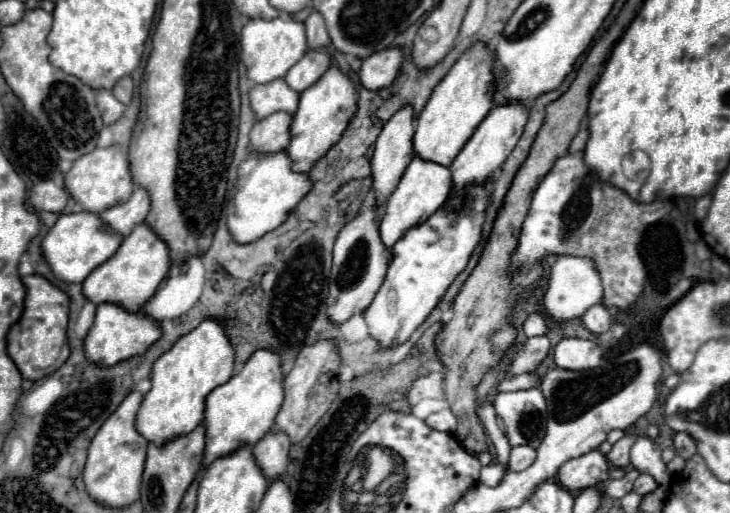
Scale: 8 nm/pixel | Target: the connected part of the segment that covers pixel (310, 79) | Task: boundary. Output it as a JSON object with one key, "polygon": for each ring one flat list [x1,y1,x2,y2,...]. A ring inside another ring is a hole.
{"polygon":[[316,49,316,51,308,51,284,77,284,81,290,85,290,89,294,89,296,93,306,91,310,85,314,85,322,73,326,73,326,69,330,67,330,55,324,49]]}

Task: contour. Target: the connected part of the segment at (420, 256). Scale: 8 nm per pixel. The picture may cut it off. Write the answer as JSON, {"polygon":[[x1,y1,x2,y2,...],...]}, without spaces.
{"polygon":[[474,185,468,189,468,201,464,209,456,213,454,227,452,213,440,209,426,223,412,227,394,245,394,259,388,267,386,279,364,313,370,337,374,337,382,347,390,349,408,341,412,333,426,321,436,303,442,299,456,275,464,271,472,251,480,241,480,231,488,203,490,197,486,195,486,189]]}

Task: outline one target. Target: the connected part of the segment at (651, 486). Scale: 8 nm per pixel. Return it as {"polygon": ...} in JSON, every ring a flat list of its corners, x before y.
{"polygon":[[640,473,638,479,634,481,634,491,636,491,638,495,648,495,648,493,652,493,656,487,658,487,658,483,656,483,650,475,646,475,646,473]]}

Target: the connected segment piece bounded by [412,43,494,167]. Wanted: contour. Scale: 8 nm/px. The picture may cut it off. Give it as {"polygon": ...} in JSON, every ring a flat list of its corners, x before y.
{"polygon":[[476,43,452,65,452,69,436,85,436,89,430,95,430,101,422,109,420,117,416,119,416,131,412,137,416,157,422,157,424,161,434,161,446,167,454,161,462,145,466,145,474,129,494,107,492,103,494,77,490,71,492,63,494,63,494,53,488,51,484,43]]}

